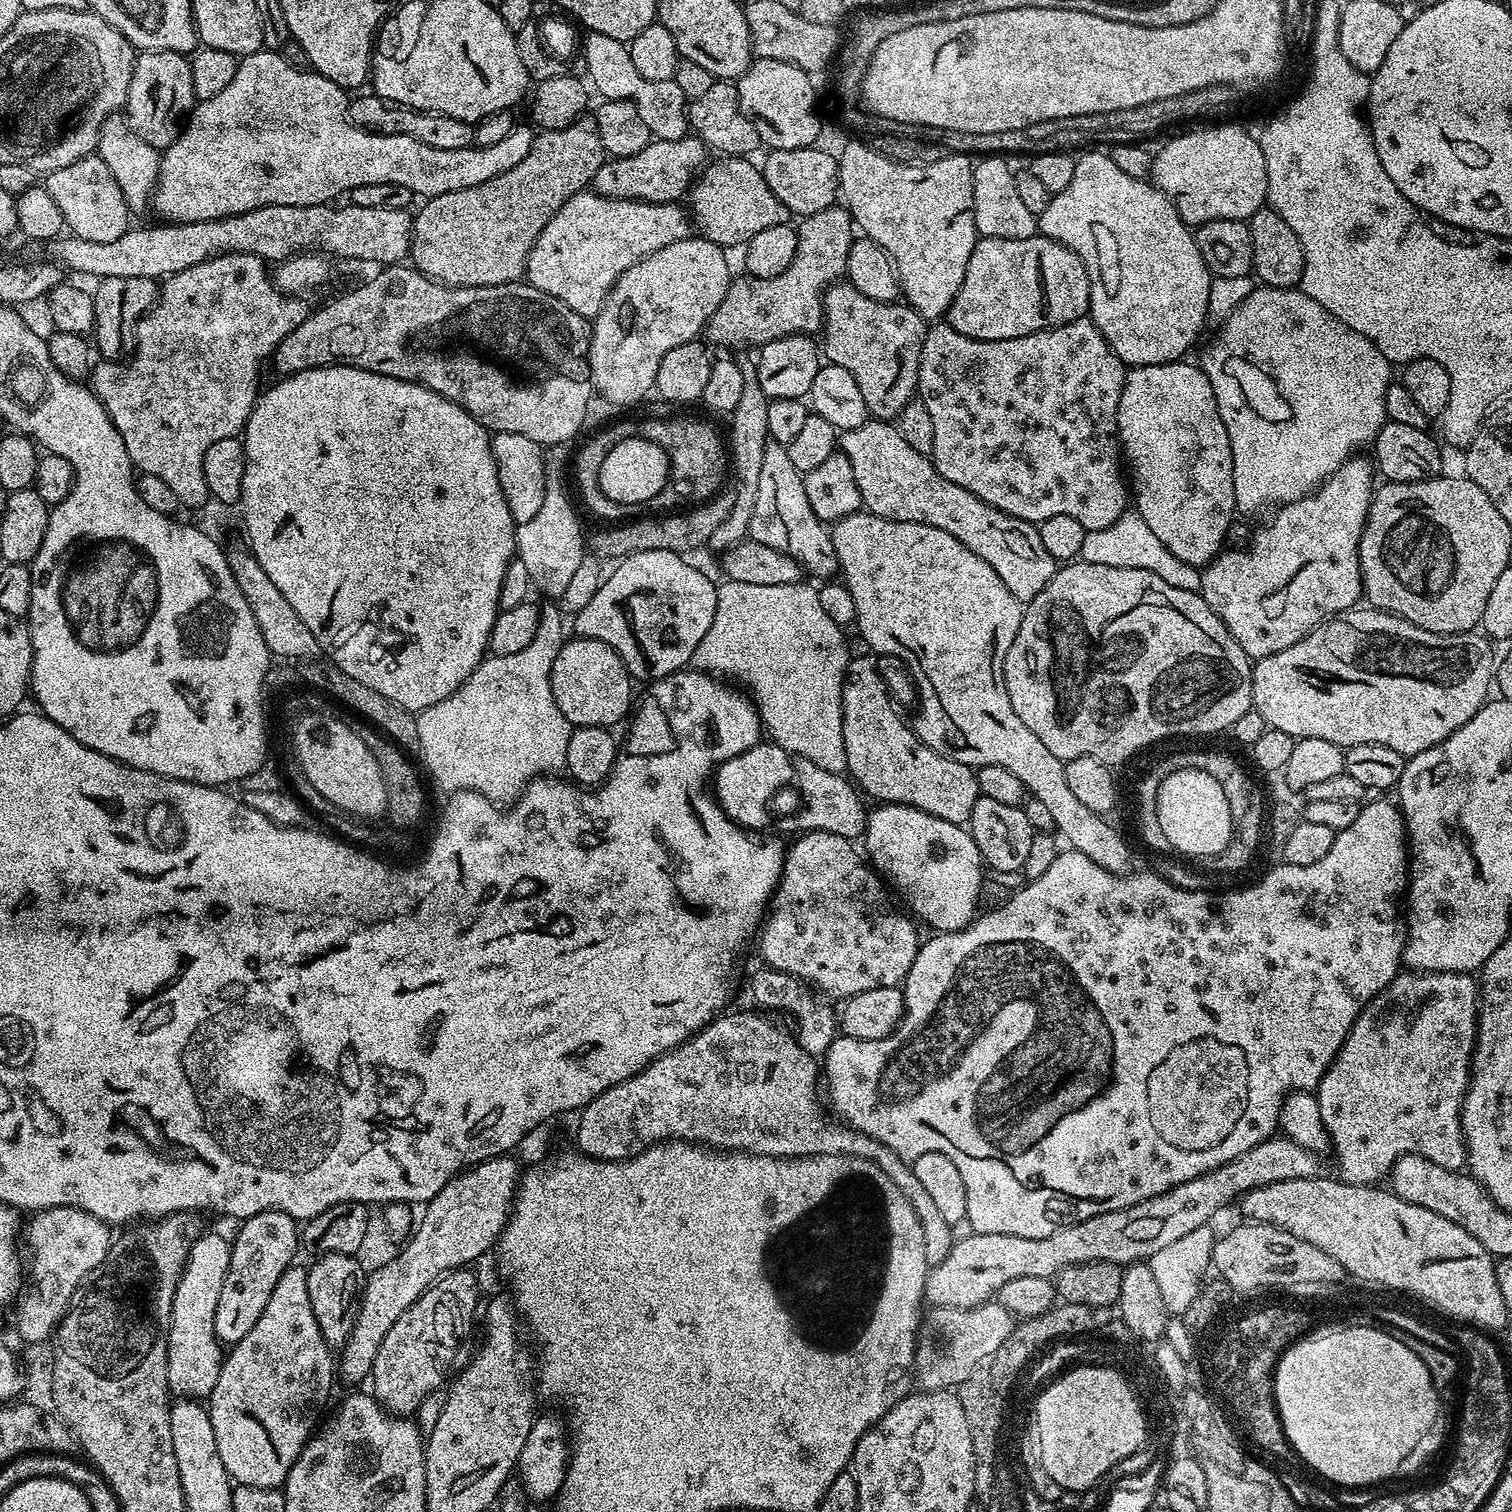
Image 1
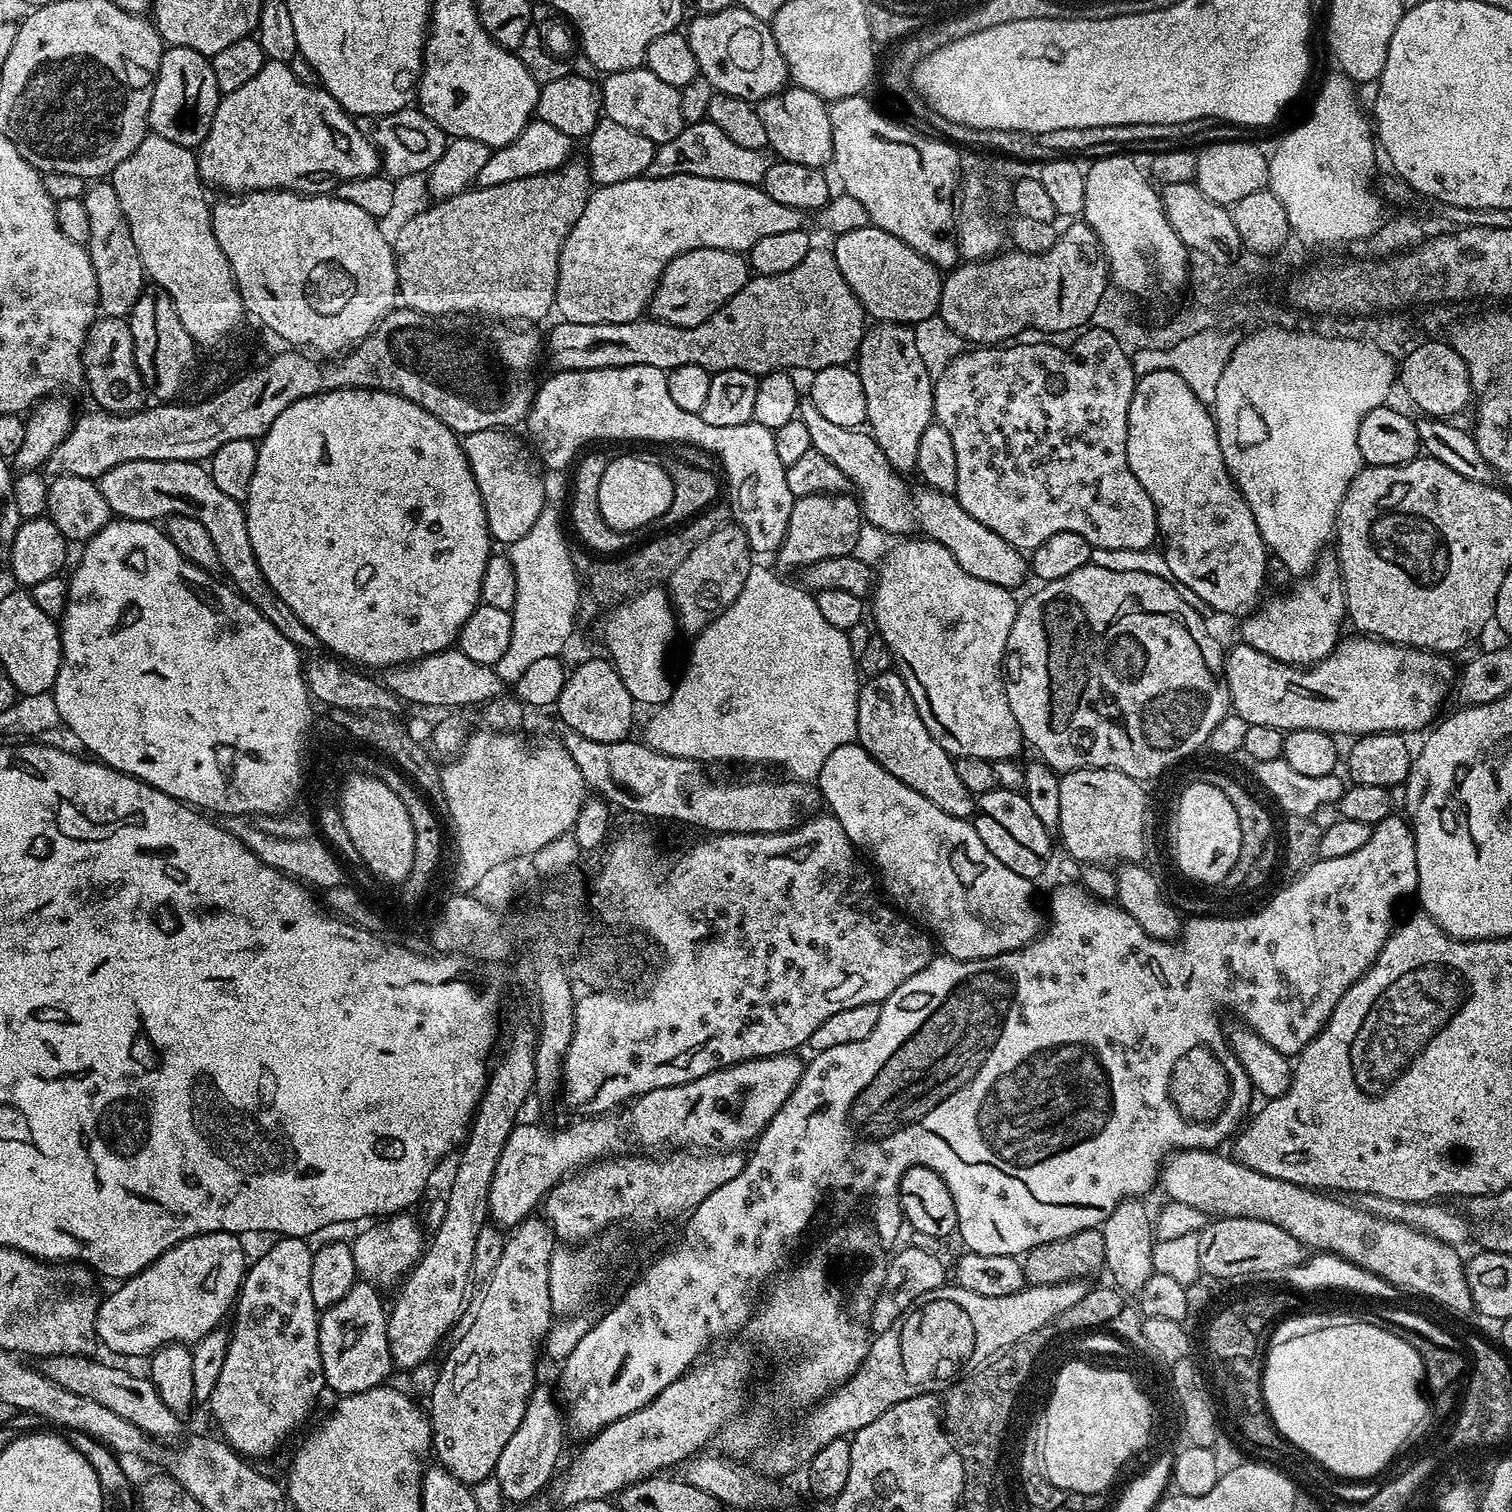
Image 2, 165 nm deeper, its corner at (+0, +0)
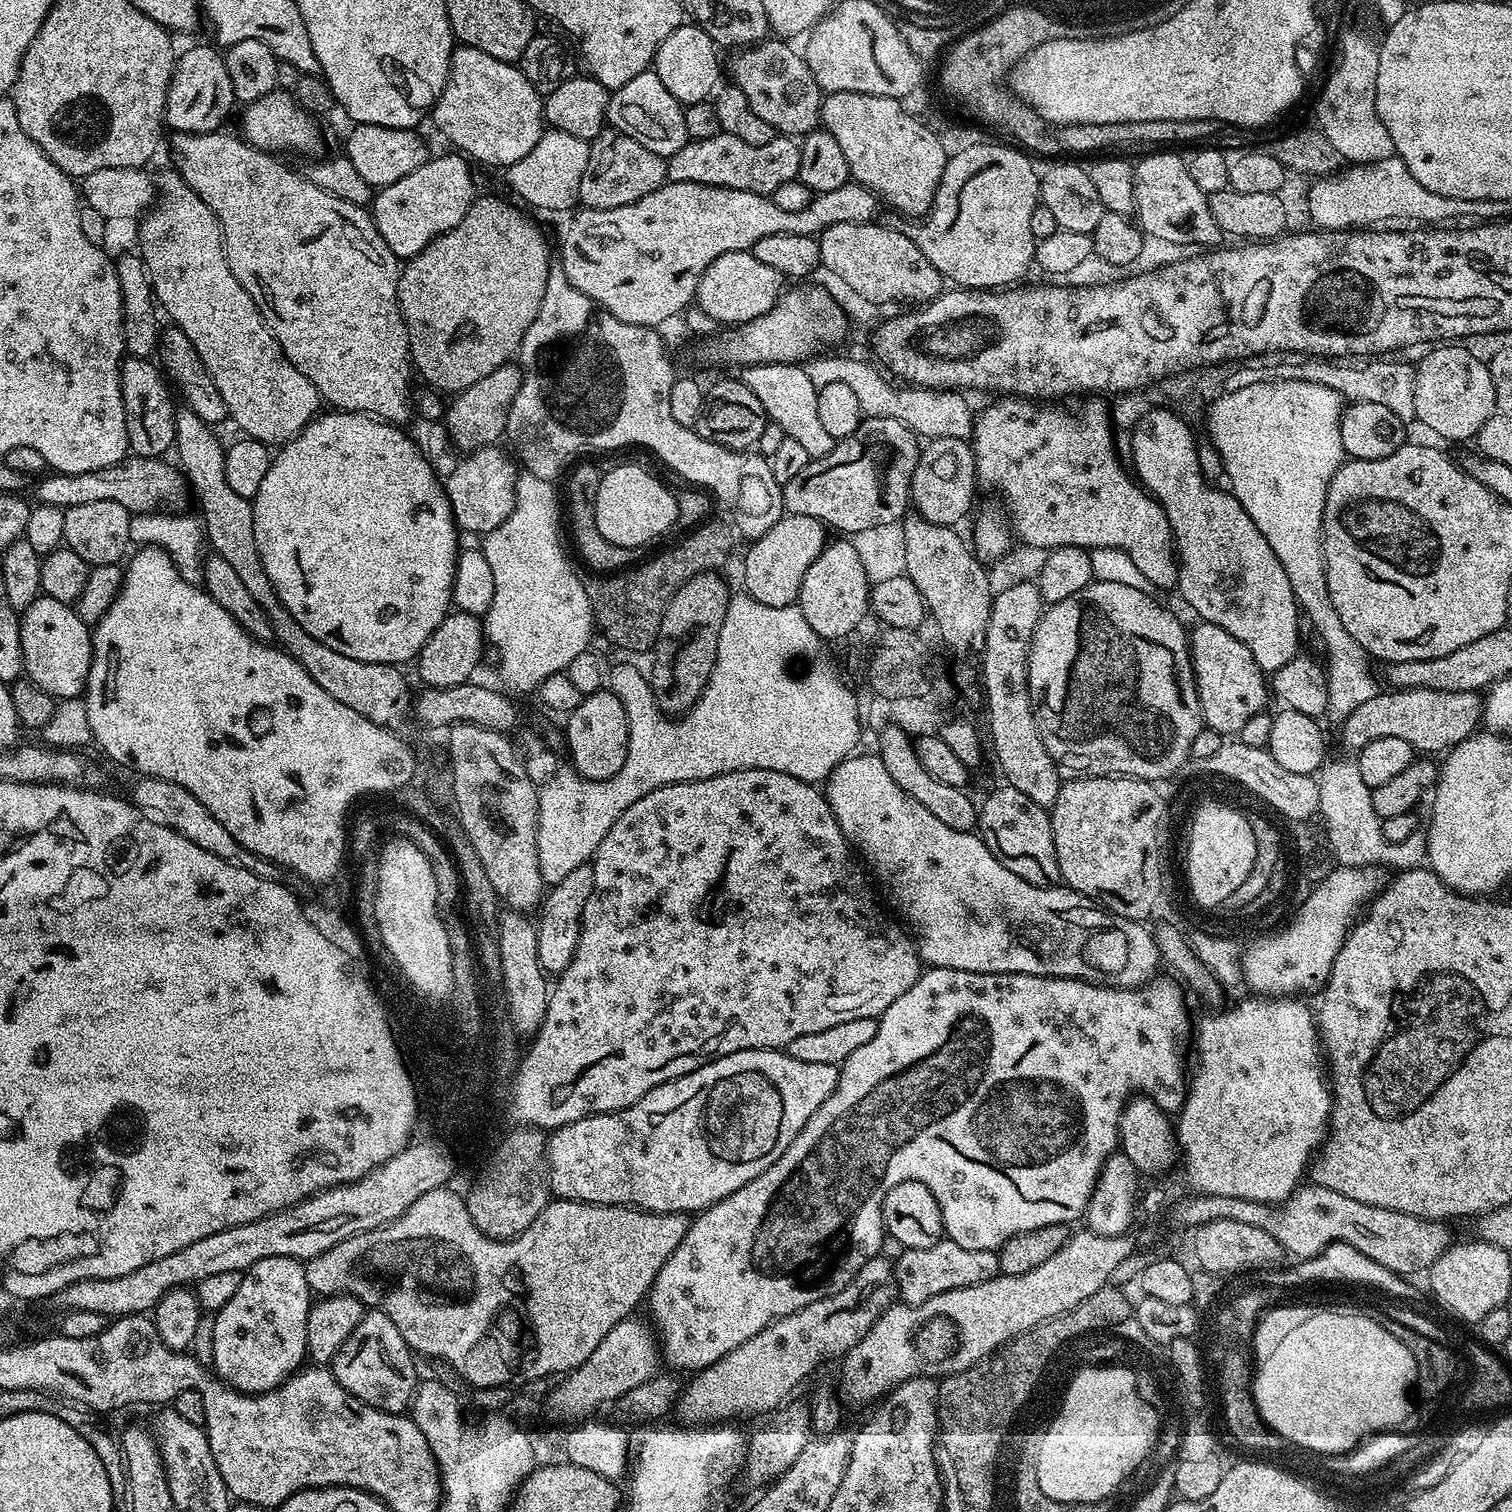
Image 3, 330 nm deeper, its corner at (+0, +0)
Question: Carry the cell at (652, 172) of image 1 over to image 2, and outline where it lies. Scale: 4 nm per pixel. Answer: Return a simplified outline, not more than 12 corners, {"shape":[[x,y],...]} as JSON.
{"shape":[[705,118],[659,145],[647,175],[759,185],[773,157]]}

